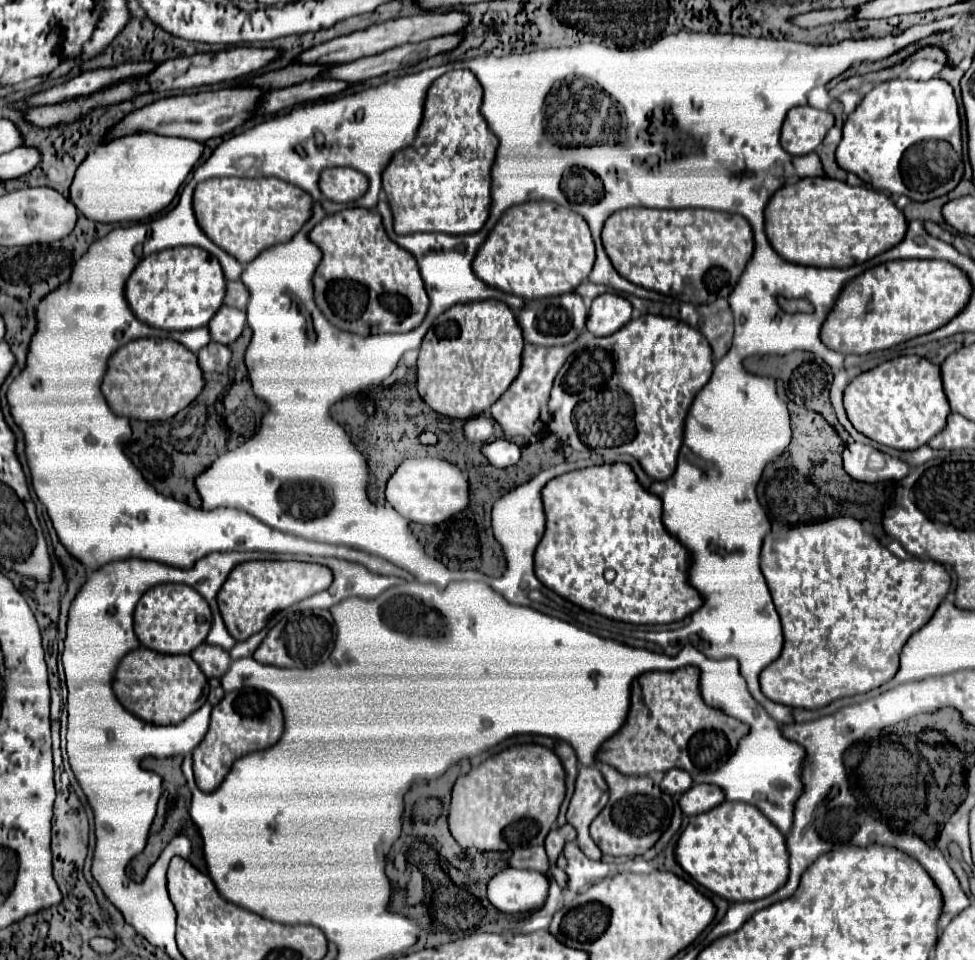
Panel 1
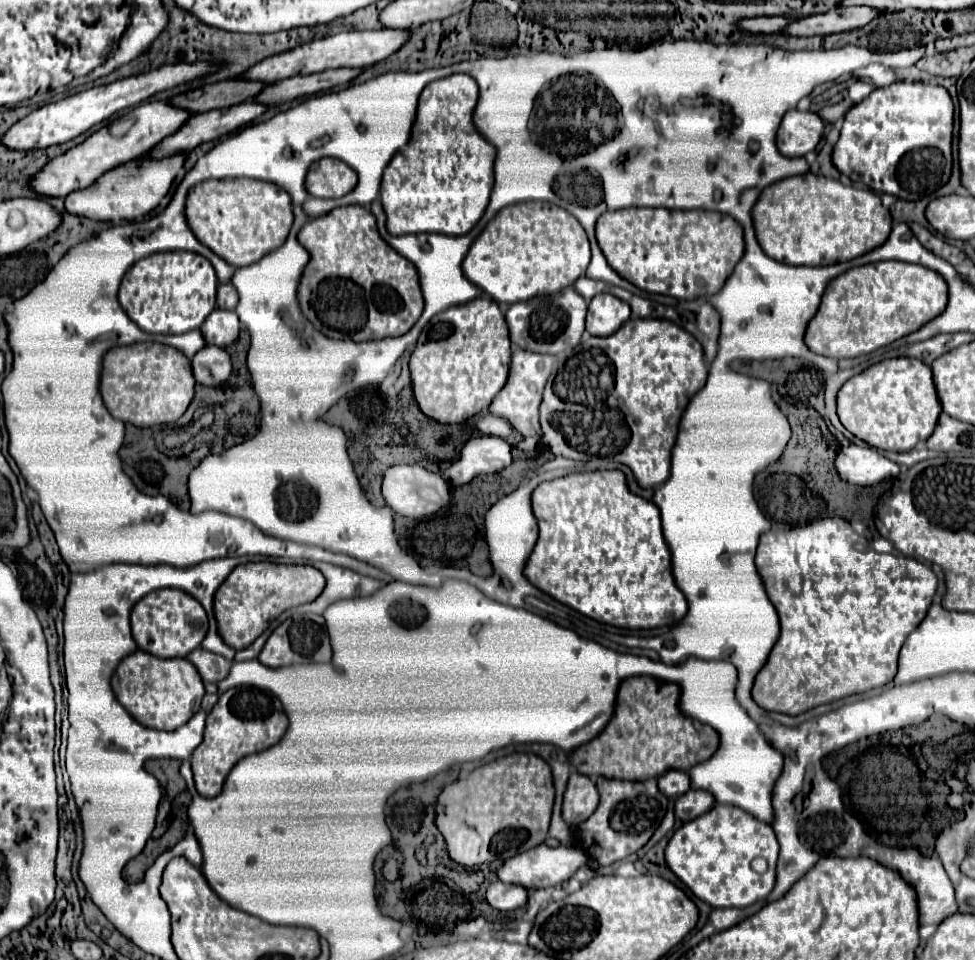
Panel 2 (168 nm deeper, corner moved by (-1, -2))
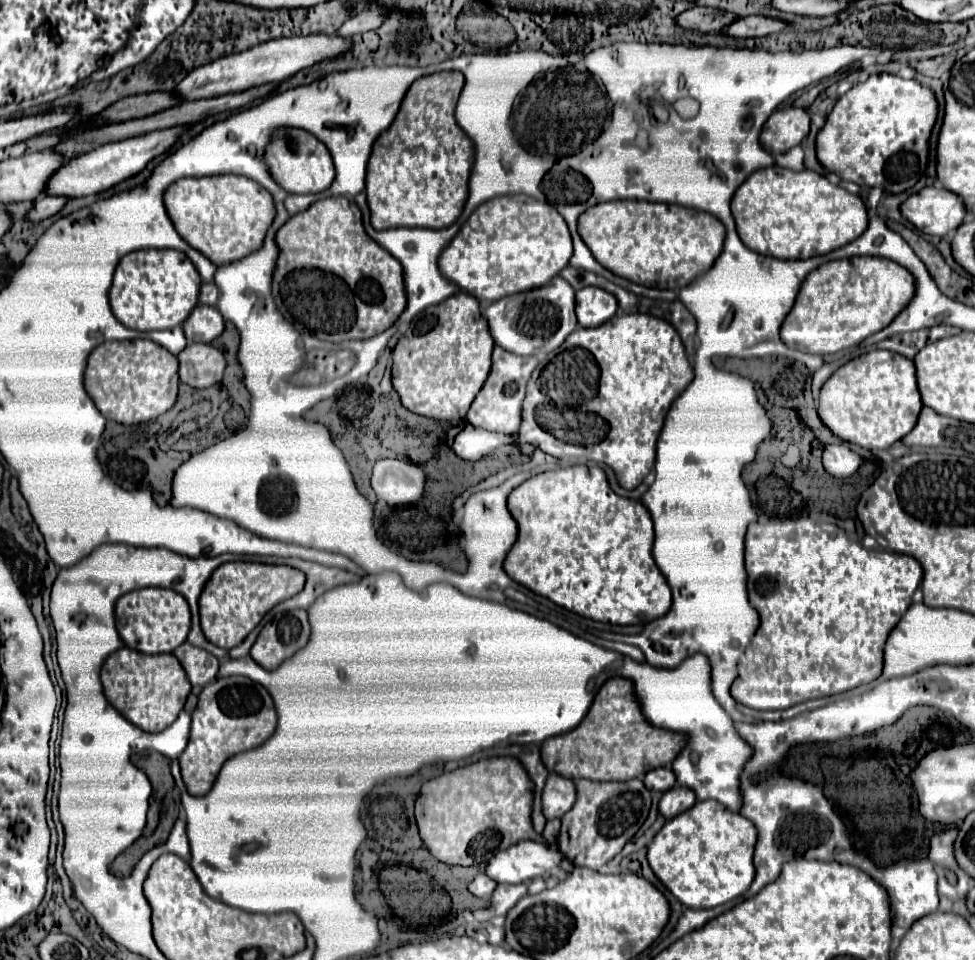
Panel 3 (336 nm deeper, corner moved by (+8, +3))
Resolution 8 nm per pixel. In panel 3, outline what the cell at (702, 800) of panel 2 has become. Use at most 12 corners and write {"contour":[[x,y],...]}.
{"contour":[[674,786],[660,800],[670,820],[696,804],[696,794]]}

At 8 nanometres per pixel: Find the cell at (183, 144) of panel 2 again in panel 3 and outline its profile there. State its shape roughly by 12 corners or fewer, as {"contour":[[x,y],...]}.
{"contour":[[186,126],[98,146],[62,166],[48,194],[94,196],[168,152]]}

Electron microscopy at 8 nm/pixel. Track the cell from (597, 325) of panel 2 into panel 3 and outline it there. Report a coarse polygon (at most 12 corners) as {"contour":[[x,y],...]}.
{"contour":[[596,286],[576,292],[580,326],[612,318],[618,300]]}

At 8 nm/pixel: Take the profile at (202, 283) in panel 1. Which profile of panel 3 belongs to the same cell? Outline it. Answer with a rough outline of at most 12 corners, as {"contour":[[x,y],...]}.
{"contour":[[180,250],[126,254],[114,316],[150,332],[182,326],[200,274]]}

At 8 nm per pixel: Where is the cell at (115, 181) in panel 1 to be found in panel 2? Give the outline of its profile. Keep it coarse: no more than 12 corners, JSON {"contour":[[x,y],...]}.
{"contour":[[185,155],[133,159],[65,197],[67,213],[139,219]]}

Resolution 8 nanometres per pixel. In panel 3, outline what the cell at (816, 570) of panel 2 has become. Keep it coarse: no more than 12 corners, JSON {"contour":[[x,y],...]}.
{"contour":[[812,518],[748,526],[736,702],[868,684],[924,568]]}

